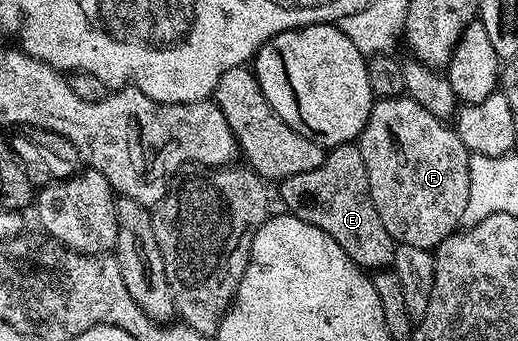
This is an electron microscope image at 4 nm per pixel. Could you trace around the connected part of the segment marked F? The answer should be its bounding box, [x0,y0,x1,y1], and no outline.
[356,96,470,250]

